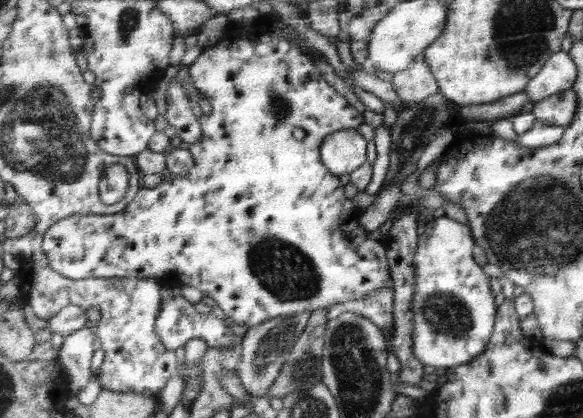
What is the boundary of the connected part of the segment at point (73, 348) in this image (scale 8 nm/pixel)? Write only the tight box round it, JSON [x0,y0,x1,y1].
[59,327,98,395]

